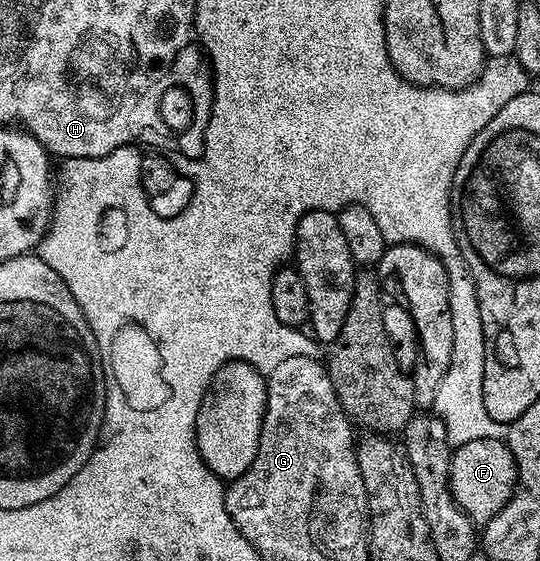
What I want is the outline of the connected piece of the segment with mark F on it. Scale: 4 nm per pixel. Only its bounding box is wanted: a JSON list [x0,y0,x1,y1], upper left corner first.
[451,439,519,523]

